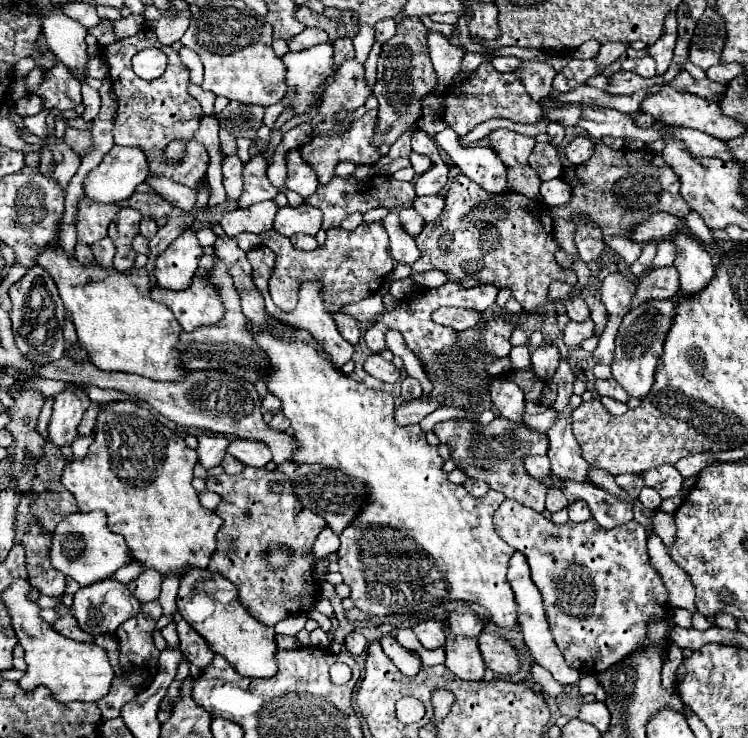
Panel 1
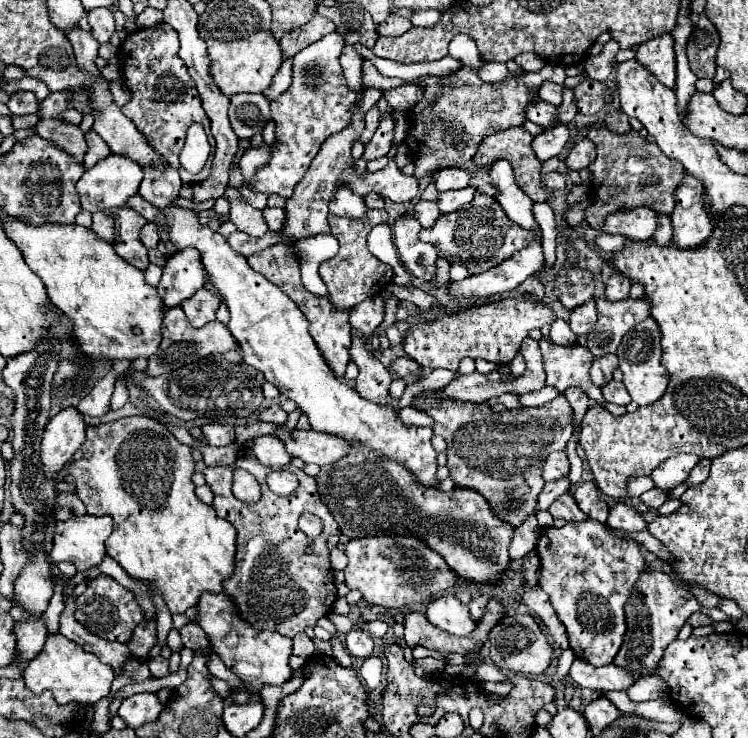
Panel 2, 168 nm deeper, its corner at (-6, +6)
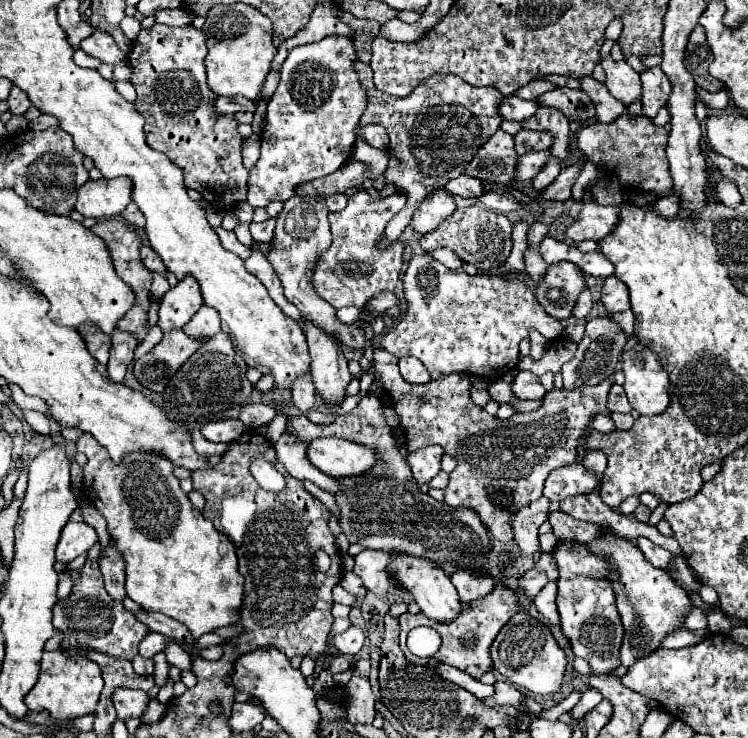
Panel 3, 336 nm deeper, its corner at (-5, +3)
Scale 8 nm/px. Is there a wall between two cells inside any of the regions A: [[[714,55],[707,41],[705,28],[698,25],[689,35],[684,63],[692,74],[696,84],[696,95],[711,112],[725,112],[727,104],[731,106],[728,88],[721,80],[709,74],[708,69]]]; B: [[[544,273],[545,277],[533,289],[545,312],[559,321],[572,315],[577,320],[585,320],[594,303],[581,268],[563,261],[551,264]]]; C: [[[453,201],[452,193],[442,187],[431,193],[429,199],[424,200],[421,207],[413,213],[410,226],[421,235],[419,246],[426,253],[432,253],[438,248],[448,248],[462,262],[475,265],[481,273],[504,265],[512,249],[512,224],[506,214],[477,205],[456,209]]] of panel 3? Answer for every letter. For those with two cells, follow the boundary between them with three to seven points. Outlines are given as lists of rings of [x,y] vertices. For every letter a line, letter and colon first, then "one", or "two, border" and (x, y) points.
A: two, border (724, 87), (715, 92), (697, 88)
B: two, border (587, 289), (576, 298), (571, 310), (572, 314)
C: two, border (456, 209), (434, 229), (421, 235)

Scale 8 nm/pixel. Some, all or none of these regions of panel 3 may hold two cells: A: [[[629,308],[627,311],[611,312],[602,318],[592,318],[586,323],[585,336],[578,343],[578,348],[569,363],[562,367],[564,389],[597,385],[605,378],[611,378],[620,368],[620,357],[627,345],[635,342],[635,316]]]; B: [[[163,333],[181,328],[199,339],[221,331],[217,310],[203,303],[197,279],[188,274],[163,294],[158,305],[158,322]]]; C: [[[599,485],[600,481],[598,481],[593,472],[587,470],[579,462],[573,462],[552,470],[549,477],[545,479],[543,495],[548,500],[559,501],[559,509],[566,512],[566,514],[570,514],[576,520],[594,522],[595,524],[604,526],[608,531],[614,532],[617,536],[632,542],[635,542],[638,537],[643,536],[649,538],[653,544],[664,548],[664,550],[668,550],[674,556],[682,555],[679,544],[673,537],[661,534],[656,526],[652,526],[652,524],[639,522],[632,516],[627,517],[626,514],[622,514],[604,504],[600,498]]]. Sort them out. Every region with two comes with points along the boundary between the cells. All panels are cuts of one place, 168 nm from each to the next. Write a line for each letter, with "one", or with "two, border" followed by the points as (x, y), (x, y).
A: two, border (611, 313), (610, 316), (626, 335), (629, 343)
B: two, border (203, 303), (192, 316), (182, 328)
C: two, border (598, 488), (596, 487), (585, 493), (570, 495), (559, 501)

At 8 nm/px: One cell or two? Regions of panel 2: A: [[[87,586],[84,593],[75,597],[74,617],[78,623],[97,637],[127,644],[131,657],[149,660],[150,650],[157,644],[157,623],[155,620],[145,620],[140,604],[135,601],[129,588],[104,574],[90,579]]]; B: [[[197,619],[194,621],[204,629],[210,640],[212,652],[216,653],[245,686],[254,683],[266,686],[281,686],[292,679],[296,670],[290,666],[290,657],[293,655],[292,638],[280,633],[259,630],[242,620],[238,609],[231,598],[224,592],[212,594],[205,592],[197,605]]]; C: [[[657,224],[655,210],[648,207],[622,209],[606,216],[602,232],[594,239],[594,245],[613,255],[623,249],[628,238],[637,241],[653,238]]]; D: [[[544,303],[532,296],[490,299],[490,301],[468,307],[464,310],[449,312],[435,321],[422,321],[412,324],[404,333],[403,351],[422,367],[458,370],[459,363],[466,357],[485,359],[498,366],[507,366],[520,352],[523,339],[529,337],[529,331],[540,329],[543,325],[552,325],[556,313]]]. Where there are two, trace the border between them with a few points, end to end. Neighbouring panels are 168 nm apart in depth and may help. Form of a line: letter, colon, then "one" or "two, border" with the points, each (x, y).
A: two, border (144, 620), (133, 630), (127, 644)
B: one
C: two, border (602, 232), (623, 234), (628, 237)
D: one

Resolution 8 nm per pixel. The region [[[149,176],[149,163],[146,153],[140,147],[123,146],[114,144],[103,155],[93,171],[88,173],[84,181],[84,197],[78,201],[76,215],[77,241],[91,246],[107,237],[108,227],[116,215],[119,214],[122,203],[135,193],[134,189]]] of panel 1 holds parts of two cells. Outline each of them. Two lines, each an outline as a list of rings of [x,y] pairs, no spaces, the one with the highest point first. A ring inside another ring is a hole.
[[[114,144],[103,155],[101,163],[88,173],[83,184],[84,194],[99,203],[126,203],[129,197],[135,193],[134,189],[144,181],[146,182],[148,176],[148,158],[140,147]]]
[[[86,194],[78,201],[76,215],[77,241],[91,246],[107,237],[108,227],[119,214],[122,203],[99,203]]]

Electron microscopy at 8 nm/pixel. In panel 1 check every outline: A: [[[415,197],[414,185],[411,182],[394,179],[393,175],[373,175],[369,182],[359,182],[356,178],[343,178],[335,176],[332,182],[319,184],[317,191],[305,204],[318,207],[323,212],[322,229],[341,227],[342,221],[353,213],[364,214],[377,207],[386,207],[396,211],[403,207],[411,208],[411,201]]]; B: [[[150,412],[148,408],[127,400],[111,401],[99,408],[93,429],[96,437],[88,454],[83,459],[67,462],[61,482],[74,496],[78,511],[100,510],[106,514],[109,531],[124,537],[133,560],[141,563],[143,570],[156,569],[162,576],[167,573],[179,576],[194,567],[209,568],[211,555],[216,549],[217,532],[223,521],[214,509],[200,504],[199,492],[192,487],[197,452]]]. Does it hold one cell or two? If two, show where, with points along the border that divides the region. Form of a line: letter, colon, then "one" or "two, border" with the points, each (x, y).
A: one
B: one

